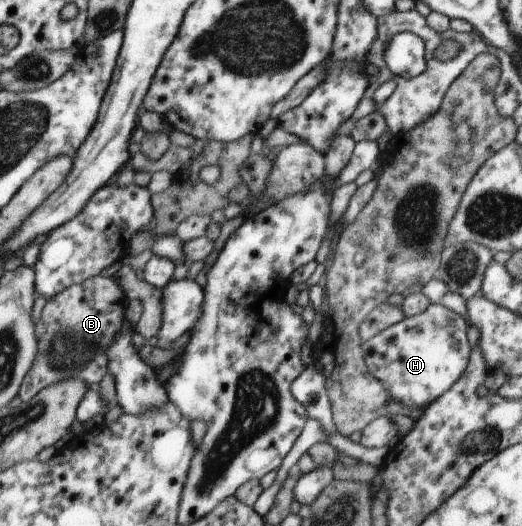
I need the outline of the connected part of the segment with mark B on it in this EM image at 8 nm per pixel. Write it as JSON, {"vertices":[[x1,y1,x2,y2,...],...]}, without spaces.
{"vertices":[[112,274,93,276,48,299,40,319,35,322,37,355,33,367,24,377,18,395,20,399,31,401,49,386,77,377,88,387,97,387,109,371,108,351,123,329,128,302]]}

